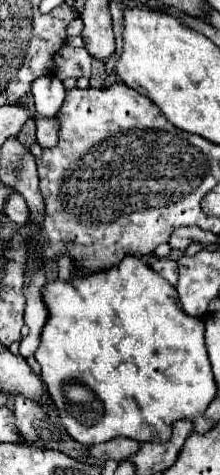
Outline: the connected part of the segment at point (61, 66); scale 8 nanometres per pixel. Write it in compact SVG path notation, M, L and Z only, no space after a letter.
M63 46L59 50L59 56L55 56L55 74L57 78L81 78L81 76L91 76L91 54L85 48L73 48L73 46Z

